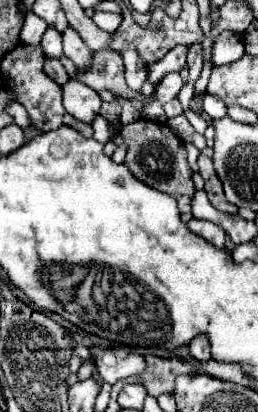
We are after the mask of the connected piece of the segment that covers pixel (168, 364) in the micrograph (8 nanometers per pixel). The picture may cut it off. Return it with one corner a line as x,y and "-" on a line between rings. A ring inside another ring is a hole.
145,356
147,368
145,368
145,376
143,378
129,378
129,382
139,382
145,384
147,392
151,396
161,396
165,392
173,392
175,386
175,378
179,374
191,374
193,364
179,360
179,358
157,358
157,356

